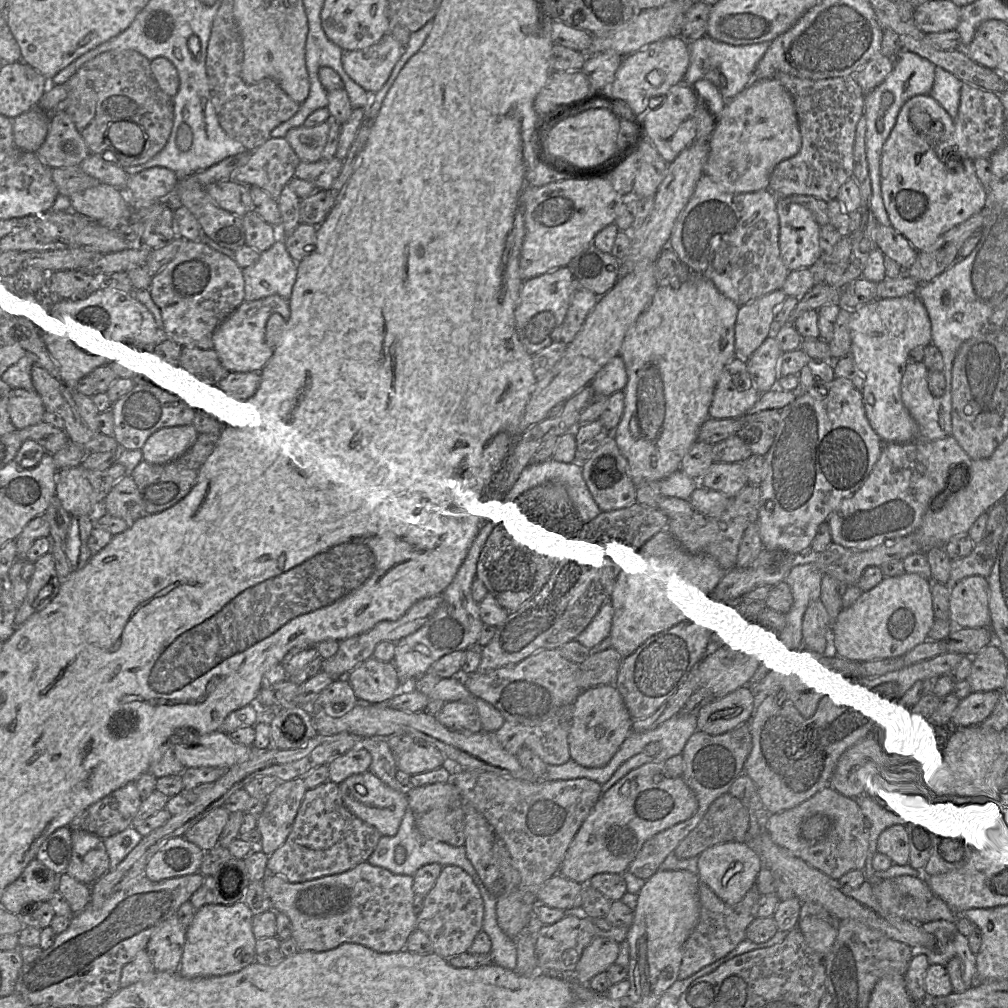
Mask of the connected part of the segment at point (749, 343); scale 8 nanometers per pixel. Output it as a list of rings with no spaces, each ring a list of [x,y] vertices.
[[[776,290],[738,308],[734,329],[737,359],[746,363],[764,340],[773,334],[776,313],[786,298],[782,290]]]

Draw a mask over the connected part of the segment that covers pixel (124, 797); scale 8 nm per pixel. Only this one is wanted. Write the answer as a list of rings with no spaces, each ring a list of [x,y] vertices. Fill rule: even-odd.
[[[135,781],[129,782],[87,807],[68,827],[72,831],[83,830],[107,838],[132,825],[141,803]]]

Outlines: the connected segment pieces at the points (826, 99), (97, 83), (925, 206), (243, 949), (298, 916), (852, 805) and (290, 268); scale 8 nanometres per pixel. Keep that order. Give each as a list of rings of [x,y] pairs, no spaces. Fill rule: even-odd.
[[[780,73],[774,79],[778,80],[793,97],[801,134],[801,148],[795,156],[775,166],[770,175],[768,190],[778,196],[812,196],[825,202],[836,199],[840,187],[853,175],[855,132],[857,123],[864,113],[865,95],[853,76],[810,80]]]
[[[134,50],[107,51],[83,64],[80,69],[64,84],[68,93],[66,114],[75,124],[83,138],[89,155],[102,155],[105,151],[113,153],[117,159],[111,162],[122,168],[142,165],[156,156],[167,144],[174,121],[174,106],[172,98],[166,95],[156,82],[150,68],[150,61]],[[127,121],[137,124],[144,132],[144,147],[136,156],[126,156],[112,146],[105,133],[114,123]]]
[[[930,95],[913,96],[901,107],[882,148],[880,175],[885,209],[892,227],[919,252],[928,249],[953,227],[980,213],[985,206],[987,189],[976,176],[973,160],[961,159],[962,165],[952,165],[953,159],[959,158],[957,155],[947,161],[939,159],[934,148],[911,125],[909,113],[913,107],[921,108],[931,117],[931,138],[935,142],[948,140],[955,126],[946,110]],[[917,155],[921,157],[918,163]]]
[[[244,900],[233,905],[206,904],[196,910],[187,928],[179,973],[187,978],[223,976],[254,963],[257,952],[253,916]]]
[[[368,861],[360,863],[356,867],[343,873],[328,875],[302,883],[291,883],[282,876],[273,874],[267,874],[262,883],[264,890],[272,903],[272,911],[283,913],[290,919],[292,924],[291,937],[295,940],[299,951],[324,952],[334,949],[344,943],[357,943],[381,953],[398,952],[405,949],[408,937],[417,928],[417,915],[413,910],[413,902],[416,895],[413,887],[413,876],[393,874],[385,868],[371,865]]]
[[[827,786],[800,805],[770,815],[767,832],[777,845],[829,877],[839,879],[849,871],[864,868],[871,823],[855,798]]]
[[[278,233],[278,239],[258,255],[255,264],[242,270],[242,303],[261,300],[271,295],[279,295],[288,300],[296,279],[297,264],[290,257]]]

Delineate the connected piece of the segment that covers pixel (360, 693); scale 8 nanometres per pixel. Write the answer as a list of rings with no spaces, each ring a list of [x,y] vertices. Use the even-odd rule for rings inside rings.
[[[374,657],[356,666],[346,676],[359,702],[387,703],[402,690],[396,666]]]

